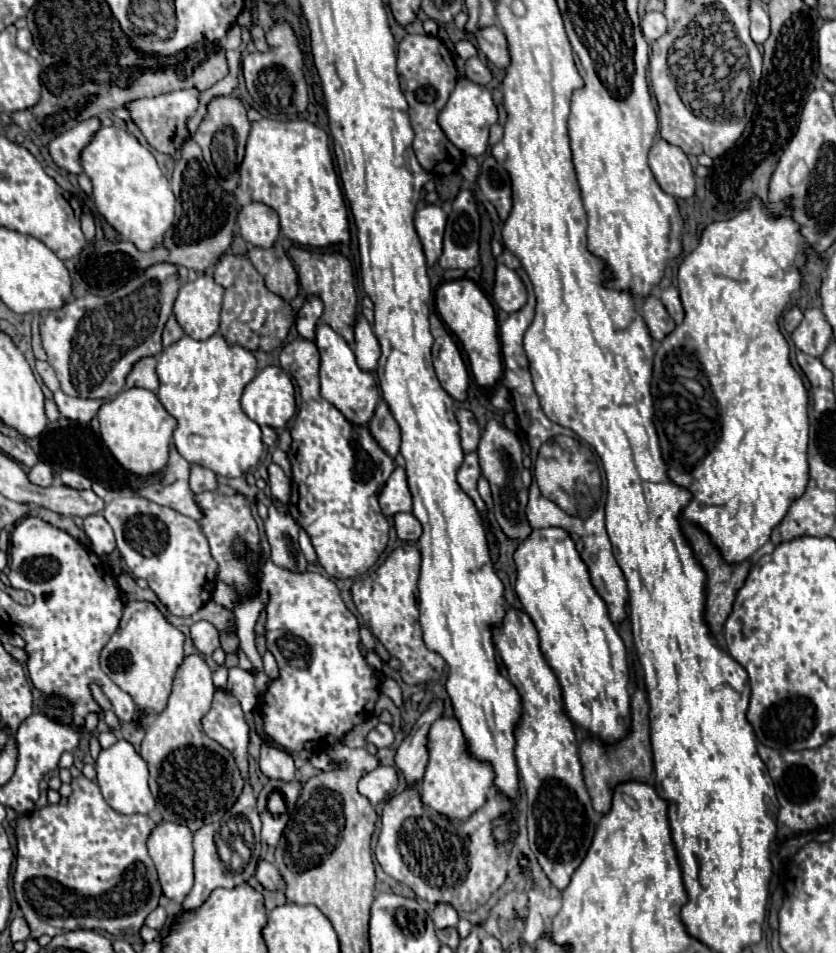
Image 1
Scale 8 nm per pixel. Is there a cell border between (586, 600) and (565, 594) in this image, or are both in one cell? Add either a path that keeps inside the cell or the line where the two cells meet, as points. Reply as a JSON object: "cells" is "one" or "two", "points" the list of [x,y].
{"cells":"one","points":[[575,588]]}

